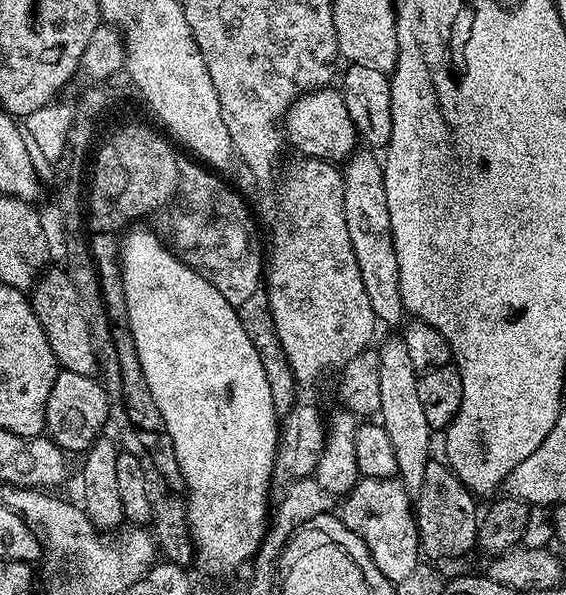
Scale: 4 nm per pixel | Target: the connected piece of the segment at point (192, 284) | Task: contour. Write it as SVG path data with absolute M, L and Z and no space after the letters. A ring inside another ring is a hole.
M130 228L124 234L126 237L122 236L119 241L121 285L123 295L126 296L127 333L135 339L135 351L139 351L139 363L143 367L143 375L147 375L147 387L151 387L151 396L159 407L159 415L163 415L164 436L169 436L169 441L173 444L171 455L177 460L177 473L187 494L185 510L189 520L189 533L193 537L196 564L201 564L203 572L210 573L213 577L221 577L225 569L233 573L240 565L248 566L257 556L257 548L265 537L265 530L271 520L271 482L277 465L279 418L271 401L270 384L267 383L266 372L263 371L259 361L259 354L243 331L240 315L235 306L227 303L227 299L223 299L223 295L219 295L219 291L215 291L213 284L203 279L203 275L184 265L158 234L157 238L149 229L131 229L133 228Z

